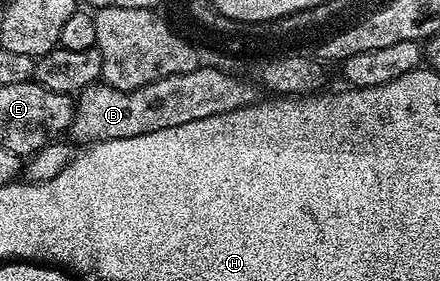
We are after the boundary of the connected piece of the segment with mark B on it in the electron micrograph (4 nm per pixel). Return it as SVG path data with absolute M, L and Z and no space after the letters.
M199 67L184 75L168 75L132 91L120 91L105 83L95 83L77 94L74 118L68 130L69 140L85 147L96 141L128 139L132 135L148 135L152 131L164 131L164 127L180 127L182 123L257 105L259 86L240 76L222 67Z

